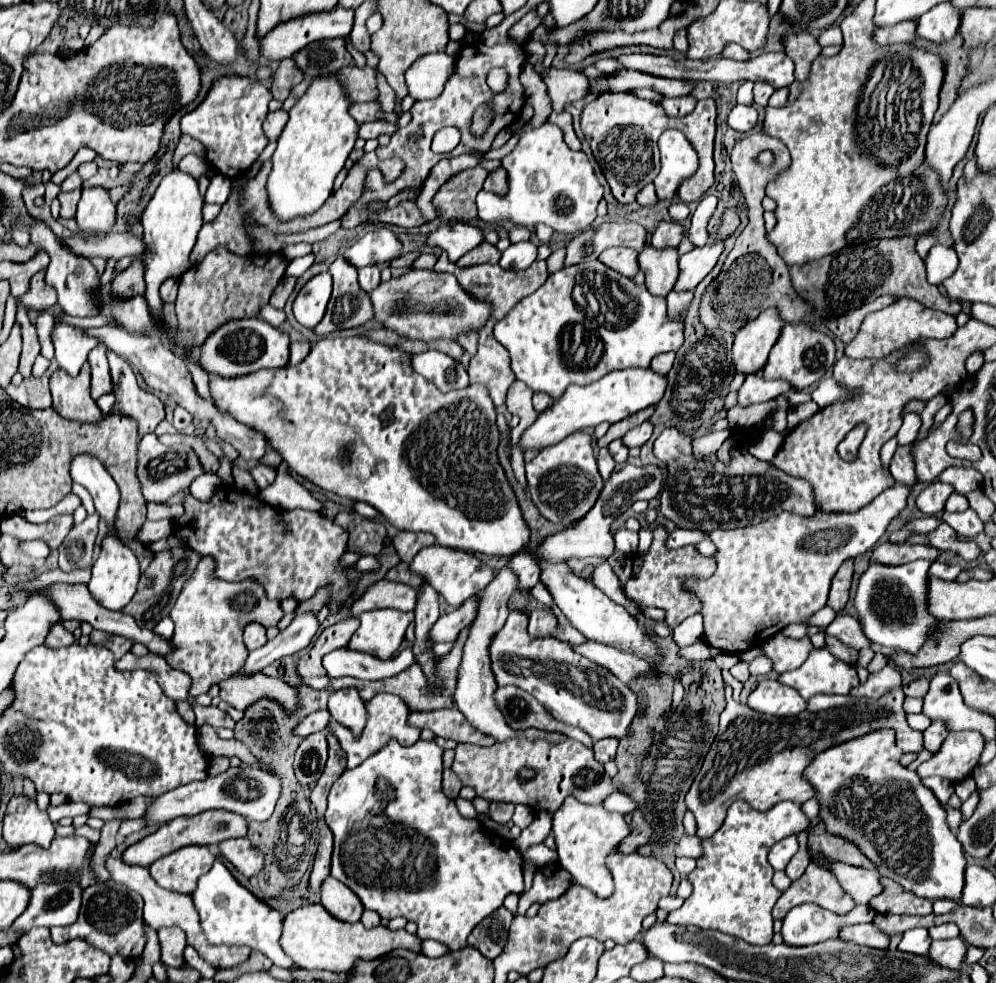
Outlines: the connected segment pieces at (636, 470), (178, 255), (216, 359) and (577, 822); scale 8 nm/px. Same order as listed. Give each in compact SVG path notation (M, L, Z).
M626 463L624 469L616 471L612 475L612 479L604 483L600 499L592 507L592 511L584 519L580 519L580 523L576 523L574 527L548 537L536 549L536 555L544 555L544 559L570 559L570 557L582 559L582 557L594 557L594 555L608 559L614 553L614 537L610 535L610 523L618 515L628 511L634 501L638 501L638 499L646 499L646 501L654 499L658 495L658 485L660 483L662 483L662 471L658 467L654 467L654 465L634 467L634 465Z
M176 169L160 181L154 197L150 199L148 207L144 209L144 215L142 215L144 237L142 237L142 241L146 243L146 253L144 253L146 301L148 301L152 317L160 319L161 327L165 324L165 316L164 311L162 311L164 303L160 299L158 287L166 279L180 277L184 271L190 269L188 255L190 255L190 251L196 243L198 231L202 227L202 221L204 221L202 219L202 207L204 207L204 197L198 191L198 181L192 175L182 173L180 169Z
M262 317L230 319L224 325L220 325L214 333L210 333L208 339L200 345L198 361L208 375L236 377L254 373L264 367L284 367L290 357L288 347L290 347L288 335L266 323Z
M568 797L562 807L554 813L554 837L560 865L572 875L572 879L590 889L596 897L604 899L614 893L612 873L606 867L606 857L616 853L620 841L628 837L630 827L622 813L610 813L602 805L584 805L578 799Z

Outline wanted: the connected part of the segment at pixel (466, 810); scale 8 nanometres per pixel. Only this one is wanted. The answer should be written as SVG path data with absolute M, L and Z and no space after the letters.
M457 797L455 800L456 806L459 813L469 819L474 819L477 817L478 813L476 812L471 801Z

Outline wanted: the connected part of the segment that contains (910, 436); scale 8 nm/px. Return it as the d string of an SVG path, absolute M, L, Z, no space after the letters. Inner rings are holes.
M906 413L906 415L904 415L904 423L902 423L900 431L898 431L898 445L904 447L904 445L914 443L916 437L918 437L920 427L922 427L920 415L918 415L918 413L914 413L914 415L912 415L912 413Z

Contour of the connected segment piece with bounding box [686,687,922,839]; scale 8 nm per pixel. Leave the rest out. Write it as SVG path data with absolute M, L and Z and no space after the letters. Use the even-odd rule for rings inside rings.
M894 687L876 701L852 703L848 707L834 707L820 713L802 711L794 717L772 717L736 703L730 697L720 715L716 743L712 743L700 773L686 795L686 805L696 817L696 837L712 837L722 827L732 801L741 799L753 809L768 811L780 801L804 803L812 799L816 791L804 781L802 773L816 753L832 745L840 745L872 731L892 729L896 733L896 745L904 753L922 751L922 733L908 727L902 705L904 691L902 687Z

